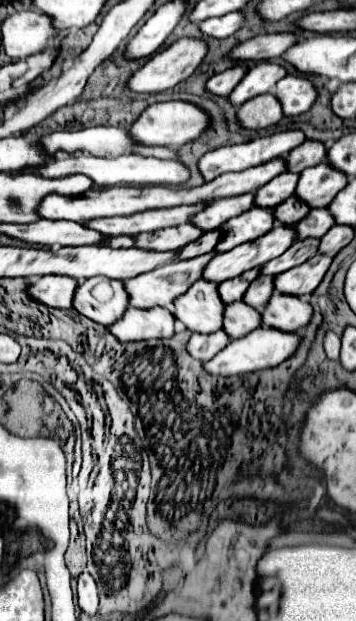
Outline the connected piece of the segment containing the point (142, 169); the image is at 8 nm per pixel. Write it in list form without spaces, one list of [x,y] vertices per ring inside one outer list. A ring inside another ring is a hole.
[[[65,155],[59,157],[45,167],[35,167],[35,169],[25,169],[25,171],[35,171],[41,173],[43,177],[63,177],[63,175],[87,175],[97,183],[99,187],[113,187],[113,185],[181,185],[183,181],[189,179],[187,167],[183,167],[179,161],[173,159],[153,159],[153,157],[143,157],[143,155],[119,155],[117,159],[97,159],[95,155]]]

